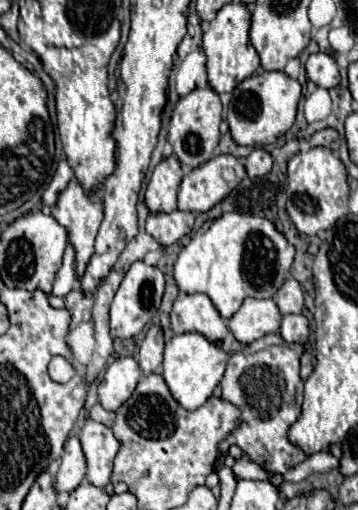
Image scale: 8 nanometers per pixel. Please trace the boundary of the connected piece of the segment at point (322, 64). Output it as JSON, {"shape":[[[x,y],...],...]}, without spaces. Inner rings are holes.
{"shape":[[[311,54],[305,64],[307,76],[321,88],[335,88],[339,84],[339,70],[331,54]]]}

